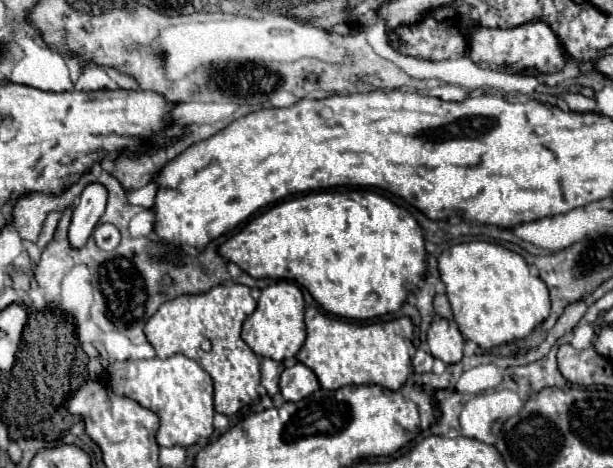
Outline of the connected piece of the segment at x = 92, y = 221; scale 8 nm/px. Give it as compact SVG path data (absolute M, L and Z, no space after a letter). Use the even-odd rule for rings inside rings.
M94 181L86 185L86 189L80 195L80 201L74 209L72 215L72 225L68 231L68 239L72 247L82 247L86 239L92 235L94 227L98 225L104 209L106 209L106 199L108 199L108 189Z

